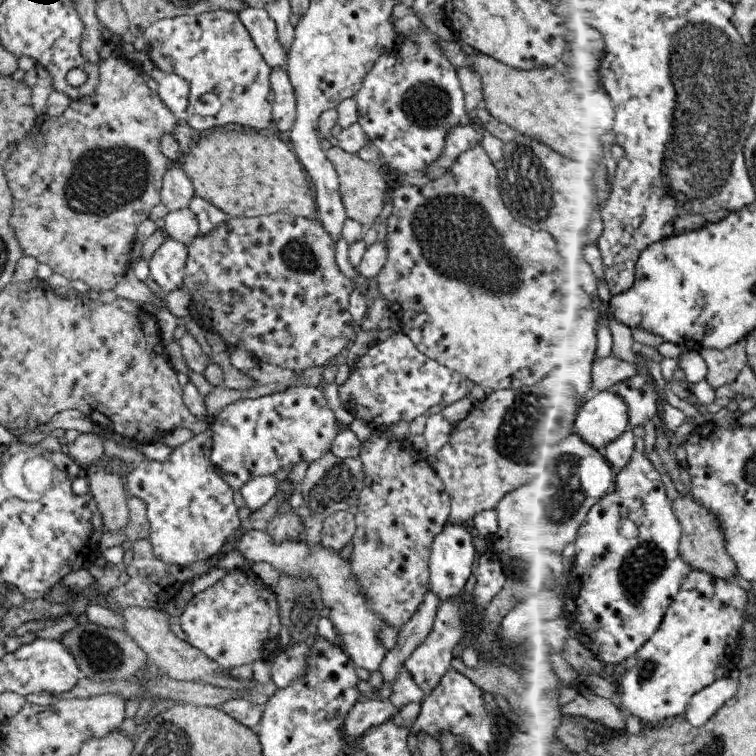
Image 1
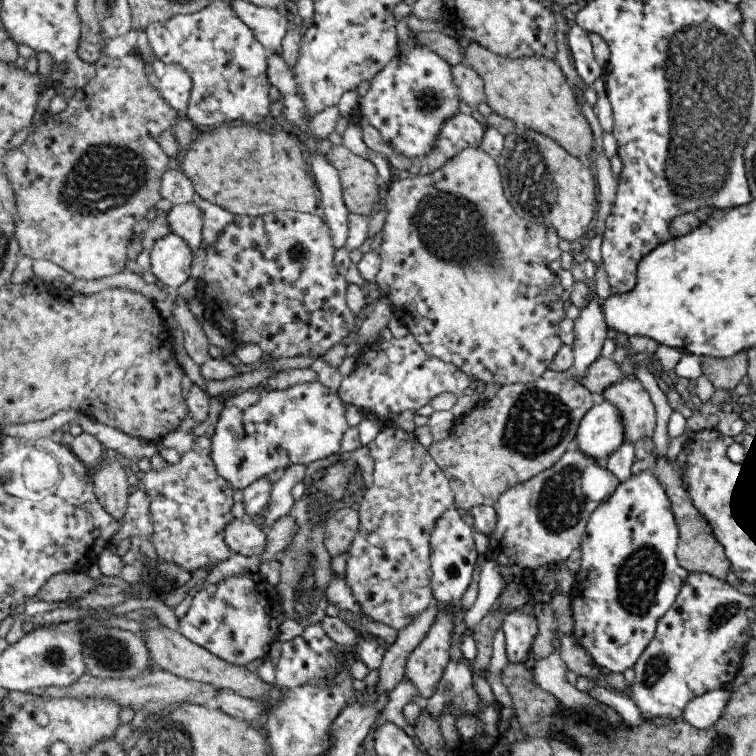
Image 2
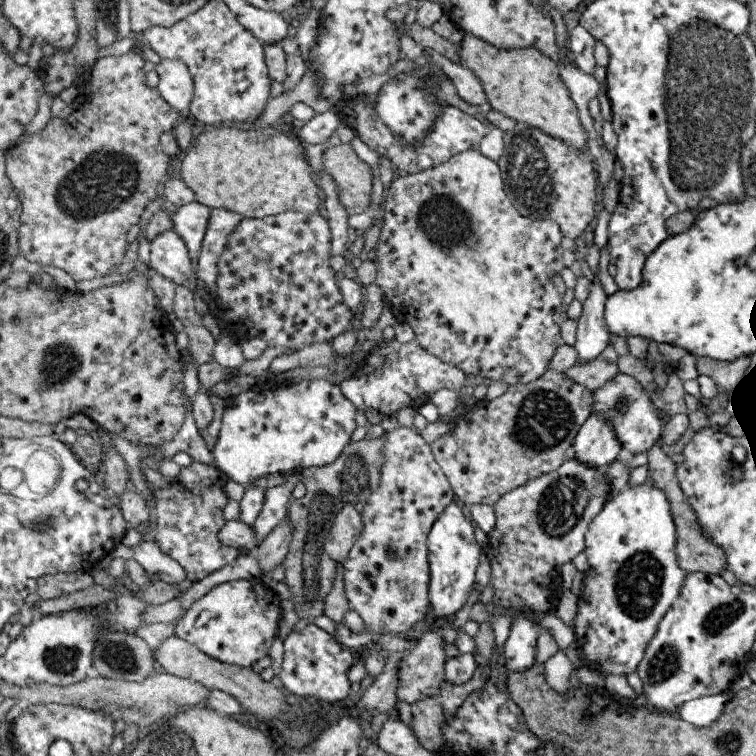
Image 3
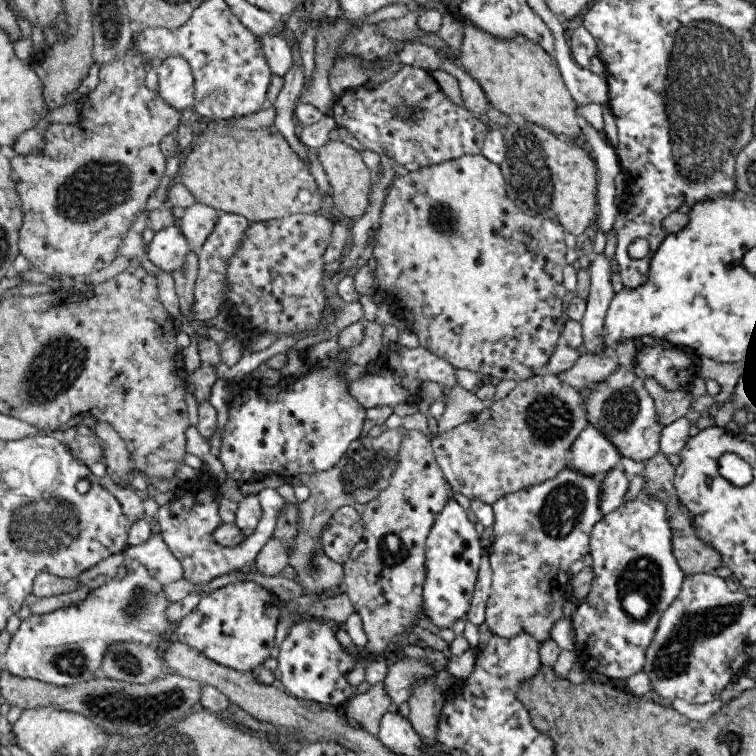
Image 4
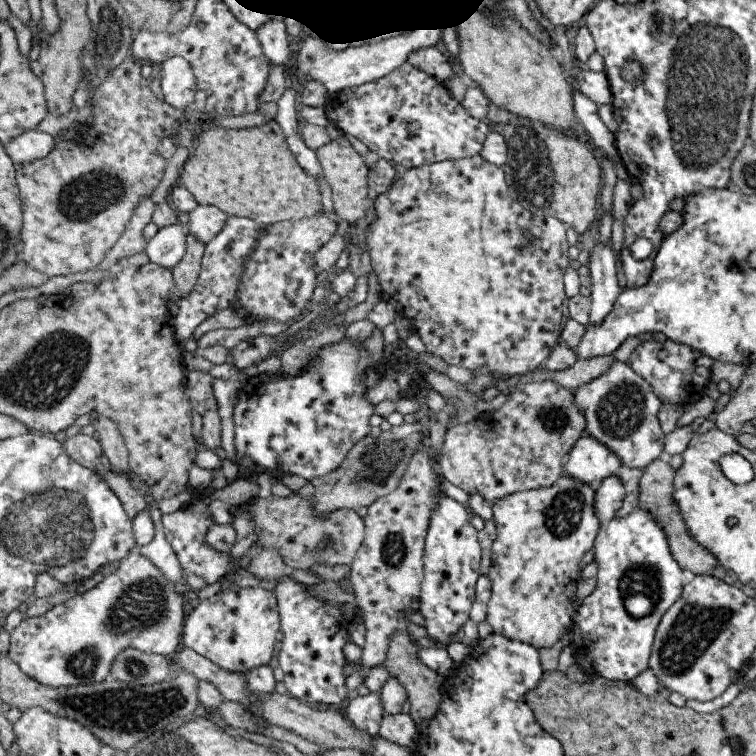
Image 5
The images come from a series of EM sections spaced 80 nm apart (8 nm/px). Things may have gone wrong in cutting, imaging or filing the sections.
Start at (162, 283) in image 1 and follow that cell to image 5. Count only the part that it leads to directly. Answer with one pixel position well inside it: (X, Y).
(168, 247)

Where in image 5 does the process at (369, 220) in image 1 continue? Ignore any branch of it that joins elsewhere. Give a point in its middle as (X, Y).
(347, 175)

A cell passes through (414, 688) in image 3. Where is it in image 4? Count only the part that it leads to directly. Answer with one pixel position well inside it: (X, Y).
(397, 683)

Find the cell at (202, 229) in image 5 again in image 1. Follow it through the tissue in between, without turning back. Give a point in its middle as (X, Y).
(183, 224)

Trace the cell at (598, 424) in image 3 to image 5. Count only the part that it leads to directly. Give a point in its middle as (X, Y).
(589, 461)

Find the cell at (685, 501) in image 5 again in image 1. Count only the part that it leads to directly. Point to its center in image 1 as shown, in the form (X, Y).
(754, 480)

